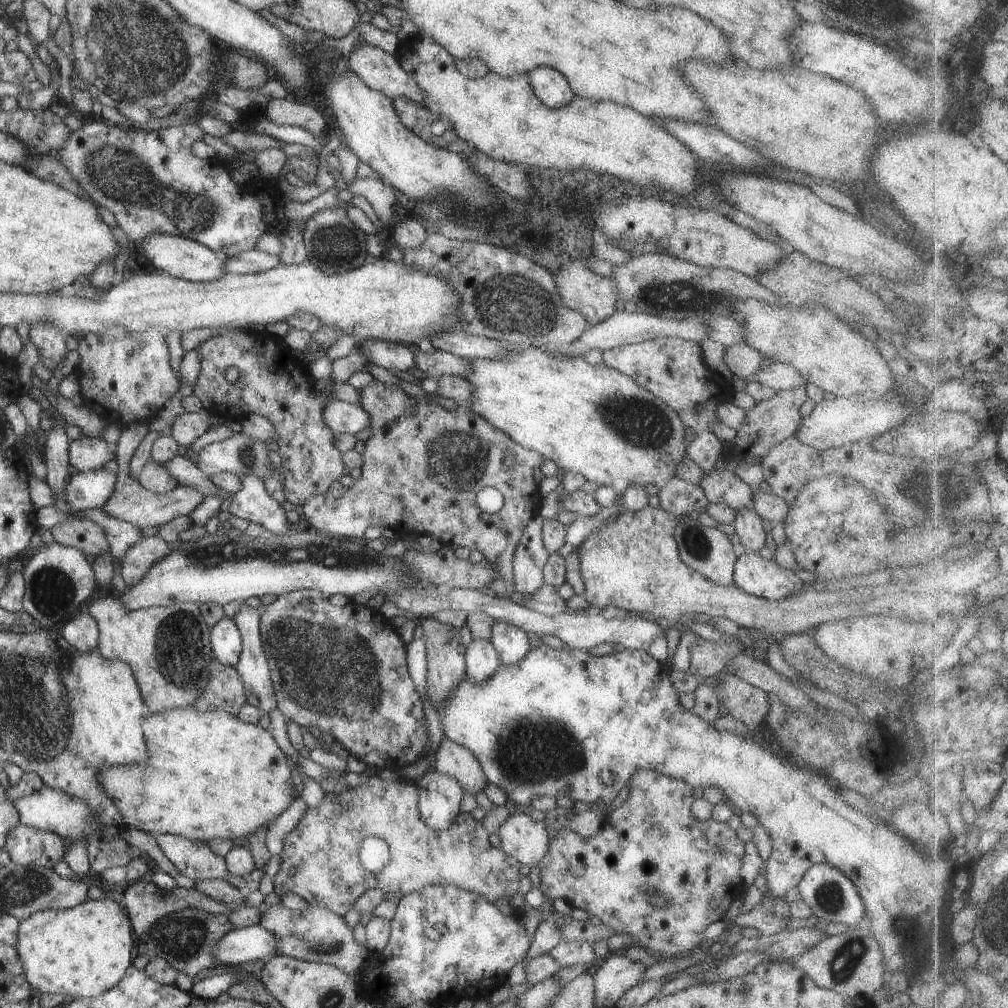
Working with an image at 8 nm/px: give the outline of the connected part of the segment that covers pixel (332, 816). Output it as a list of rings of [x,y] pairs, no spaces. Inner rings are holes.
[[[377,774],[365,778],[359,786],[325,793],[325,798],[321,802],[306,808],[297,826],[283,840],[283,849],[279,854],[281,864],[278,874],[273,878],[275,895],[280,897],[287,892],[294,893],[309,906],[331,910],[335,916],[341,918],[353,907],[358,897],[371,889],[381,890],[383,893],[400,892],[403,896],[425,886],[452,885],[459,890],[479,894],[491,904],[498,898],[509,902],[518,892],[520,864],[490,844],[490,835],[485,831],[482,822],[477,821],[470,813],[458,813],[453,824],[445,830],[435,832],[427,828],[425,822],[419,818],[417,795],[418,790],[413,782],[401,778],[394,782],[385,782]],[[365,836],[381,838],[387,842],[389,848],[388,864],[375,874],[364,872],[357,860],[357,846]]]

